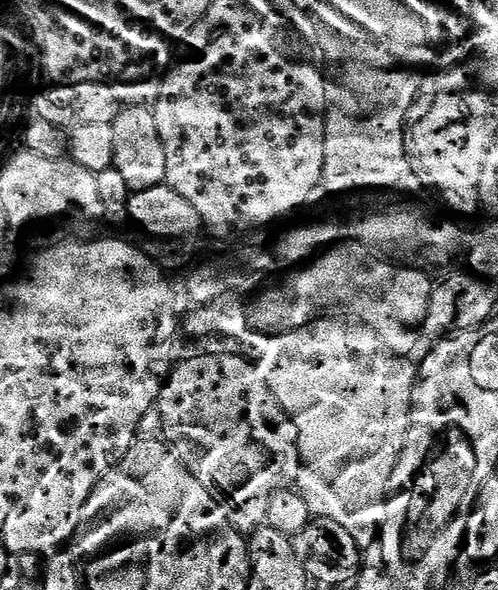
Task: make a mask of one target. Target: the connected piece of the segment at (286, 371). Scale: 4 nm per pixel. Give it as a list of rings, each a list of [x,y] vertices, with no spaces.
[[[332,316],[317,318],[311,326],[303,326],[297,330],[289,330],[287,334],[278,334],[267,339],[268,347],[264,355],[258,358],[258,365],[270,392],[274,392],[274,400],[292,418],[294,428],[298,428],[298,448],[300,449],[300,475],[295,484],[302,500],[306,500],[306,508],[310,508],[313,519],[330,520],[339,527],[350,532],[361,548],[367,548],[376,541],[382,517],[381,503],[387,499],[390,476],[394,472],[394,464],[398,464],[398,456],[402,456],[402,448],[406,444],[406,432],[410,428],[410,412],[412,411],[412,393],[416,383],[417,363],[411,357],[399,358],[391,354],[378,340],[374,331],[362,326],[355,320],[337,320]]]

